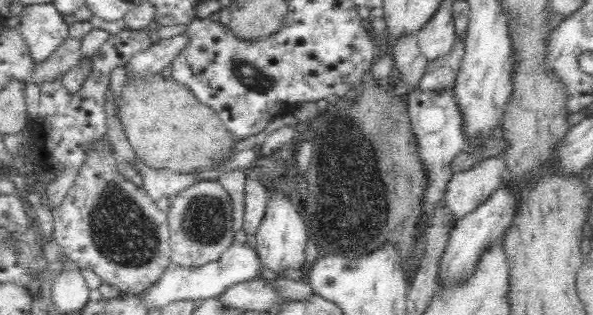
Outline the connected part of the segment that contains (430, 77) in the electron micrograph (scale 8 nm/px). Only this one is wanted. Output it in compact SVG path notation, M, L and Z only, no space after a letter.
M466 34L457 35L451 51L446 56L428 63L426 74L418 83L418 89L447 89L454 83L465 55Z

